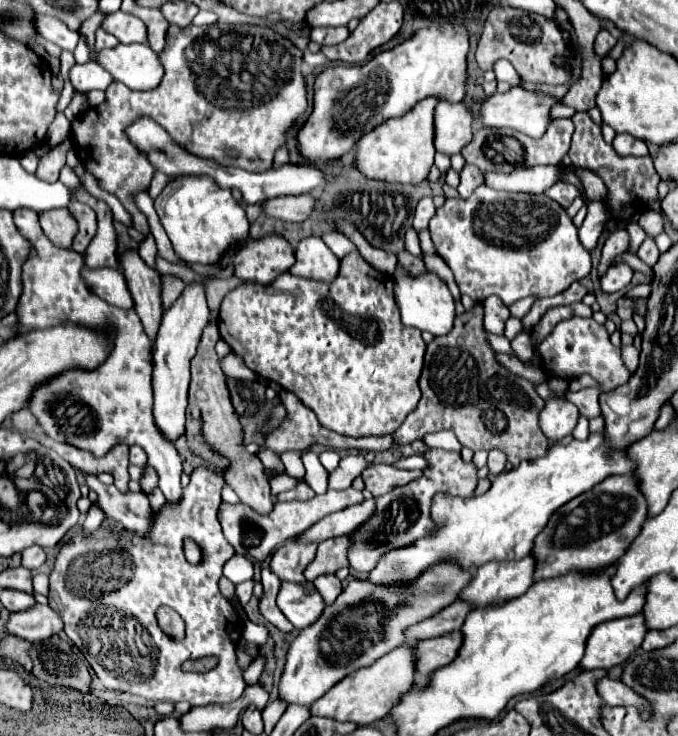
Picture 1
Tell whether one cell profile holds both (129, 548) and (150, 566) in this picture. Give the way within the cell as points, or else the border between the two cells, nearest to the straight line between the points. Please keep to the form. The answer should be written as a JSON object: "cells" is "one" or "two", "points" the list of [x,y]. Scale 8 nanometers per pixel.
{"cells":"one","points":[[143,554]]}

